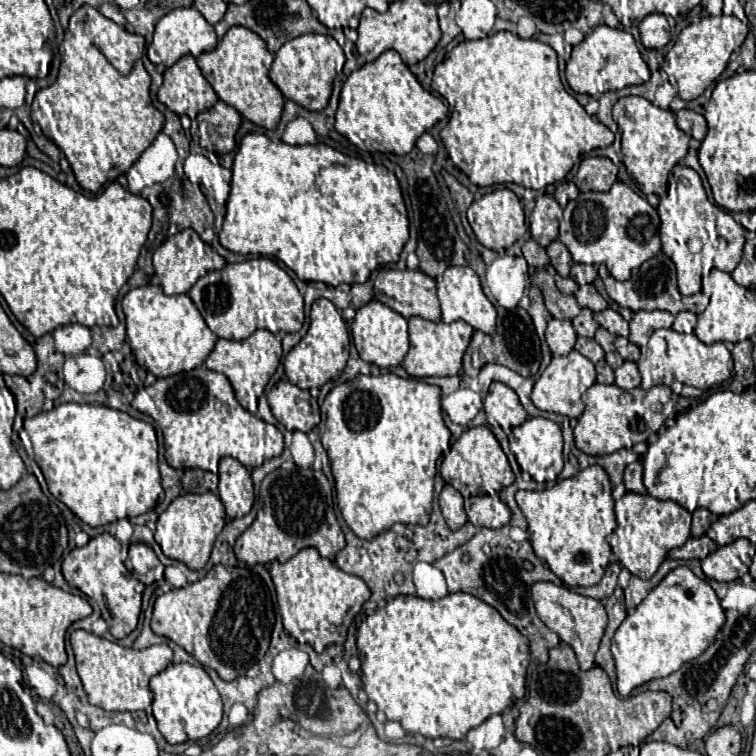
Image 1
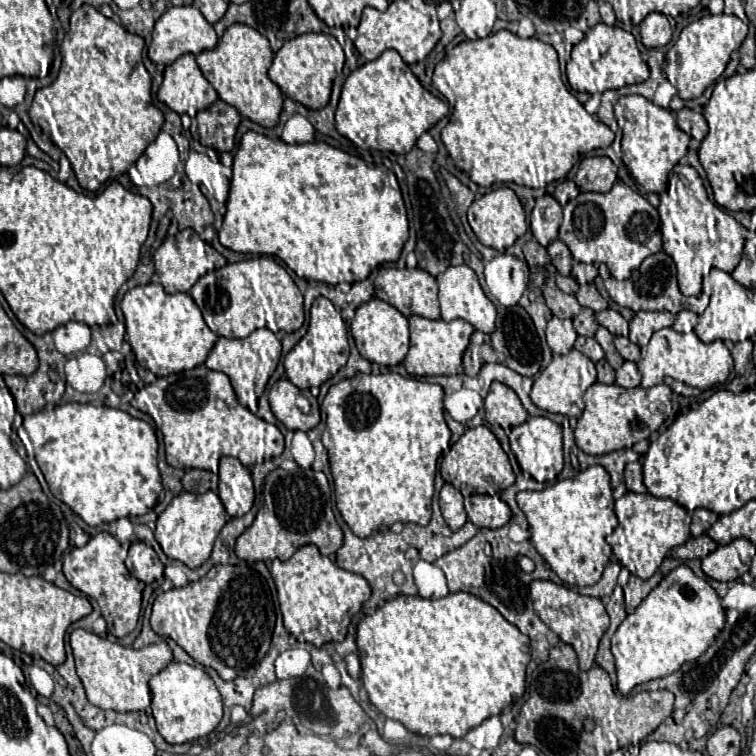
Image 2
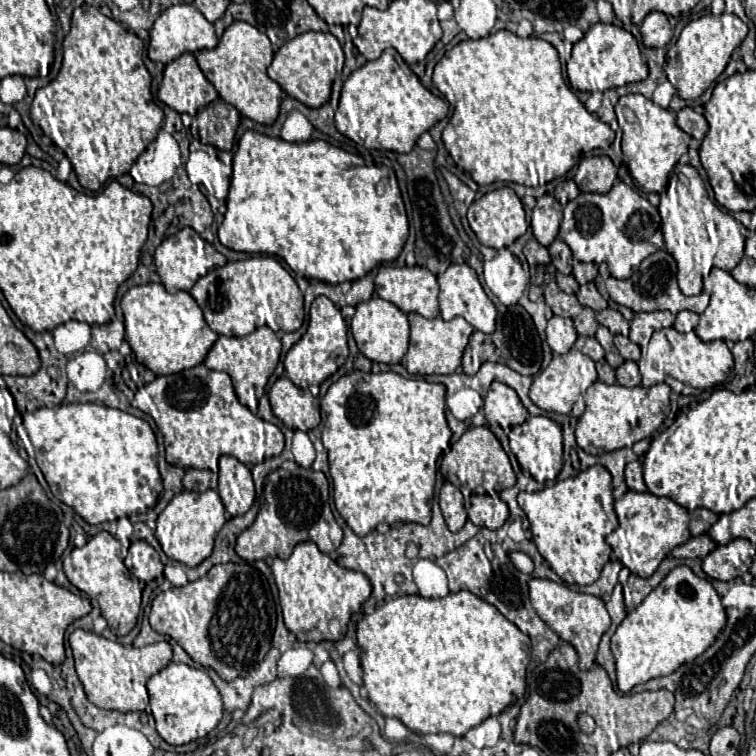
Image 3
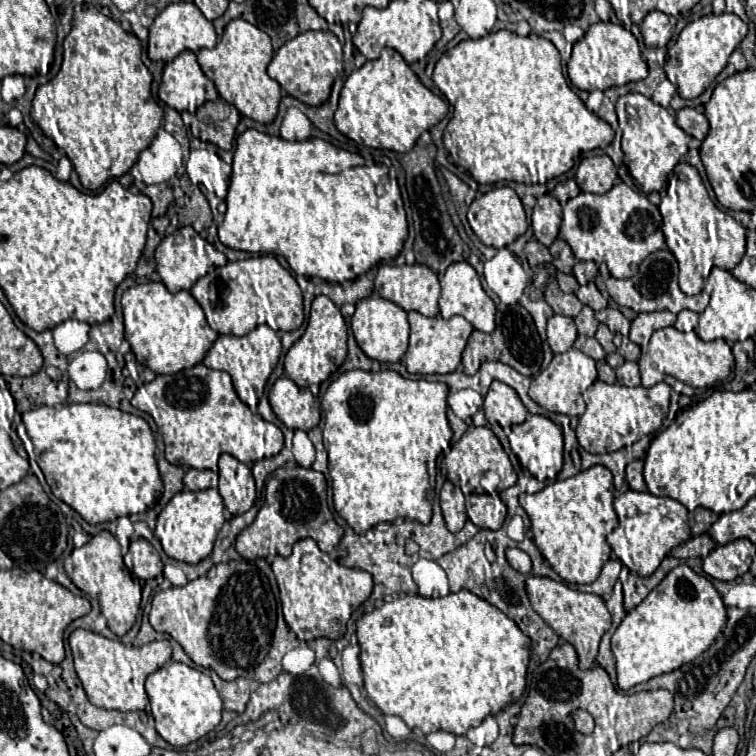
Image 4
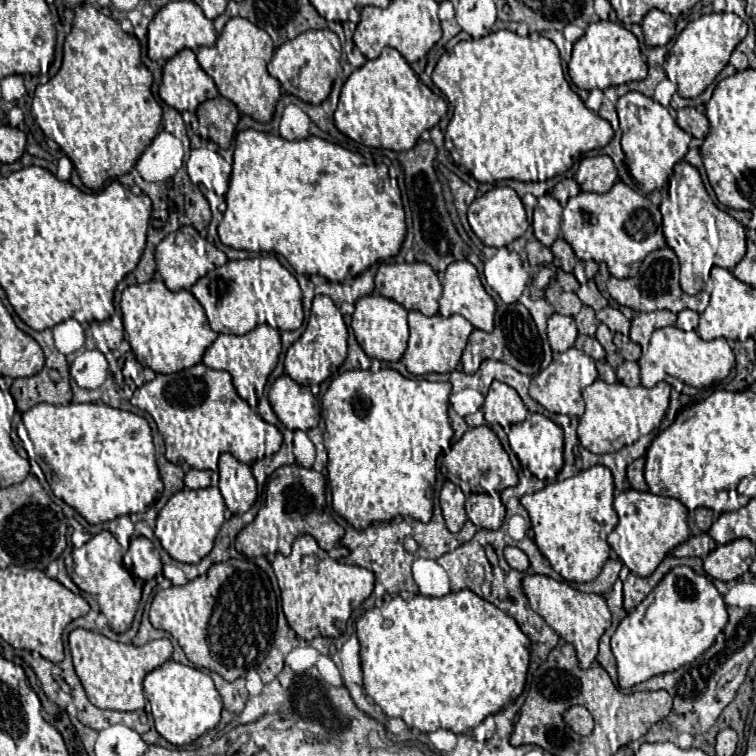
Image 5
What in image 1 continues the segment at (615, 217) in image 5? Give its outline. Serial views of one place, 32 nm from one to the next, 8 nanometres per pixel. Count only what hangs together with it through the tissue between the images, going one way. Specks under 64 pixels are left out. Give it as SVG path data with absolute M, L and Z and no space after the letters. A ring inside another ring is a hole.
M616 182L608 192L582 192L564 208L558 240L566 244L574 262L600 266L606 264L616 280L628 280L640 264L660 252L660 218L648 200Z

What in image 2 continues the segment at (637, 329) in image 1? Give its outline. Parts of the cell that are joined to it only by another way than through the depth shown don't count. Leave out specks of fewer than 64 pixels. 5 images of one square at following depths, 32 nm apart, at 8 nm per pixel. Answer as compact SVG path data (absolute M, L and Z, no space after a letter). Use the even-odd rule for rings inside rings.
M636 312L630 320L630 340L640 348L648 344L650 336L674 324L674 316L670 312Z

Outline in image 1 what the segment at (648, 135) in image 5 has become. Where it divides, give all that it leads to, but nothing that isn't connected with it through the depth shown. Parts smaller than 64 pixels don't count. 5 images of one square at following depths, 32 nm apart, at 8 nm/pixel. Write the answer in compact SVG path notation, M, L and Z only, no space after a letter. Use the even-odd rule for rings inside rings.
M626 96L614 104L614 120L620 128L622 162L634 178L642 194L662 196L668 190L668 176L672 168L686 156L690 136L676 126L672 110L662 110L642 96Z

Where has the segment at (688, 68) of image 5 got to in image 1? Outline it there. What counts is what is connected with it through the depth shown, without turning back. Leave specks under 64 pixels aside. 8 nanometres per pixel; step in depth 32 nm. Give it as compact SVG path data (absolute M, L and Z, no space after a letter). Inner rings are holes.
M704 16L702 20L686 26L674 46L664 56L662 70L668 78L674 80L678 96L682 100L698 98L716 78L724 72L732 52L738 52L744 38L748 34L748 26L742 24L736 16Z

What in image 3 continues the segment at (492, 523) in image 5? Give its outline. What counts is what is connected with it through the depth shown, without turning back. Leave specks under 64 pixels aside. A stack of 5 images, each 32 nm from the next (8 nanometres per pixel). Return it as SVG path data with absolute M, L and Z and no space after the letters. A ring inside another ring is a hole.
M472 494L466 500L466 512L478 528L498 530L508 520L508 506L498 496L488 494Z

